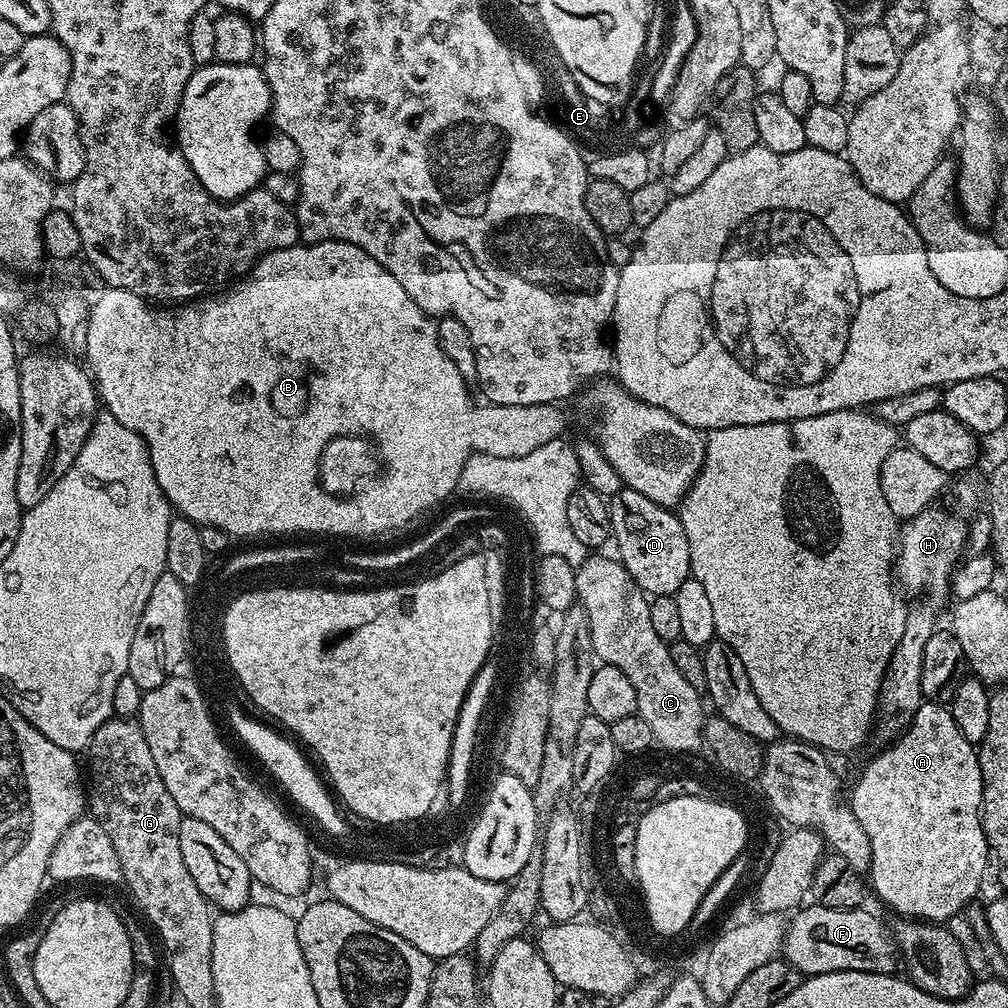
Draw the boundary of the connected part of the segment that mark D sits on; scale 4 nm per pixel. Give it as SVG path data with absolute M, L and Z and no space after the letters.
M621 487L608 500L612 540L620 553L618 559L634 578L636 585L649 597L675 596L678 586L690 579L690 542L679 515L658 502L650 502L646 494Z

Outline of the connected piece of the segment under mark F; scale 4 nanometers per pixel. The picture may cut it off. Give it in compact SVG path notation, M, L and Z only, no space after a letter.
M815 902L809 903L807 906L801 907L795 913L793 920L787 921L784 929L784 943L782 945L783 959L796 967L805 977L817 976L818 974L830 974L831 972L887 972L889 974L895 973L898 968L898 948L894 943L894 936L891 931L884 929L884 924L872 912L867 912L867 907L861 906L859 908L847 908L846 910L834 910L827 908Z

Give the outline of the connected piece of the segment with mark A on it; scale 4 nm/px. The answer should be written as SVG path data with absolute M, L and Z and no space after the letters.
M925 702L920 705L918 714L908 723L907 728L891 741L884 749L869 762L864 768L864 773L856 780L852 788L852 800L850 807L862 827L870 838L871 853L873 854L870 877L870 888L876 891L876 896L888 908L893 908L900 918L911 918L913 921L948 922L951 916L963 913L969 907L968 903L980 892L984 884L984 871L990 868L990 849L988 839L984 833L984 827L980 821L980 807L984 797L984 783L982 782L982 770L977 749L966 738L962 738L962 730L954 722L951 711L943 703Z

